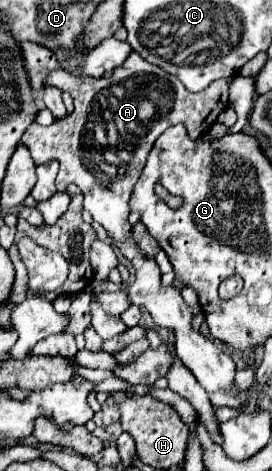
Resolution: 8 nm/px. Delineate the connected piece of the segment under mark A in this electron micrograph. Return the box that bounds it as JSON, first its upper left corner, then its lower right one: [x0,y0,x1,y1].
[21,52,229,240]

